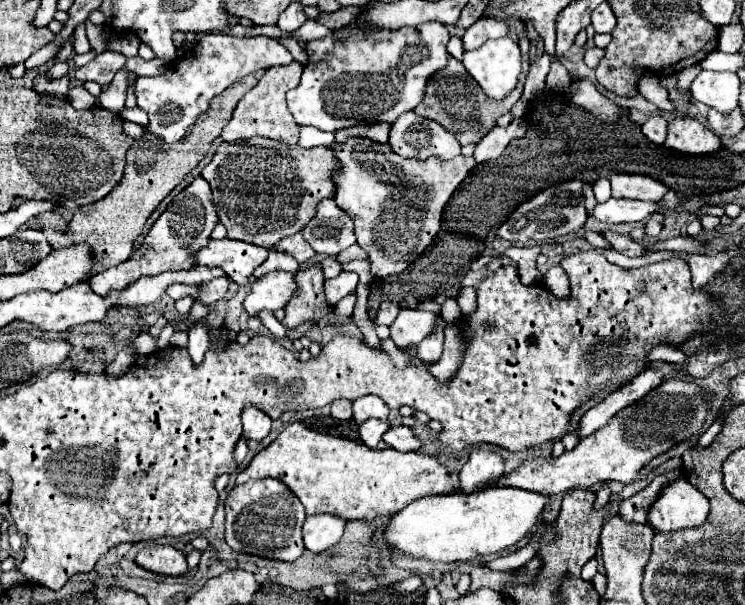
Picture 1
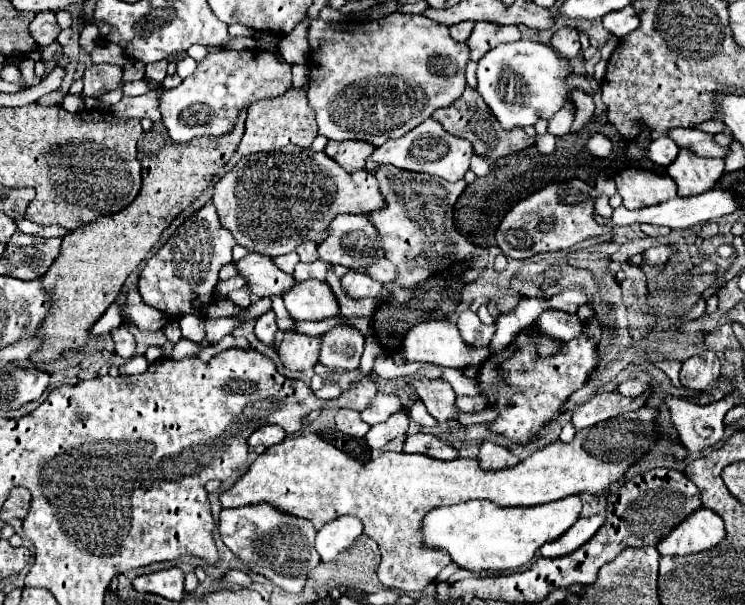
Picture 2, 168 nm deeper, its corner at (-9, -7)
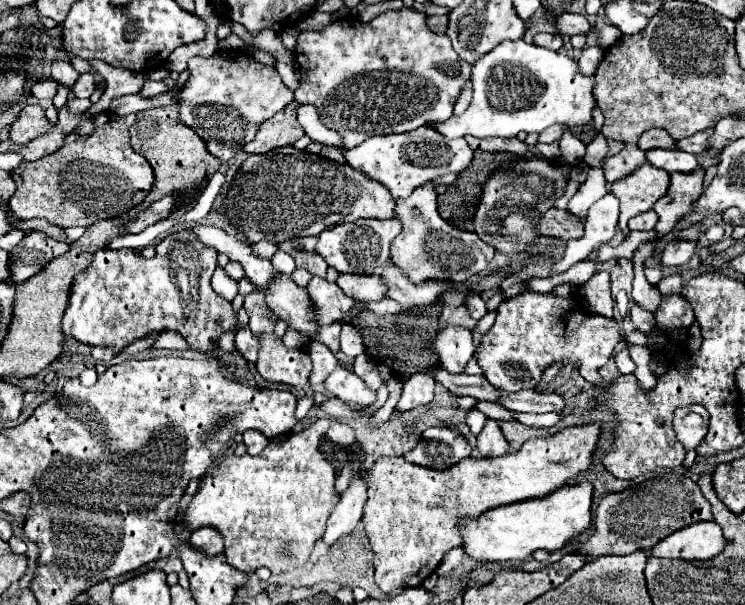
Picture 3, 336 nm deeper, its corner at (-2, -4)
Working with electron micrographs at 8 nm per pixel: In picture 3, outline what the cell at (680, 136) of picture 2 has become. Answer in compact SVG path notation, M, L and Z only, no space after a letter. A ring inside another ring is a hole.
M652 128L648 132L644 132L638 140L638 146L642 150L648 150L648 148L670 148L670 150L676 150L676 140L664 130L664 128Z

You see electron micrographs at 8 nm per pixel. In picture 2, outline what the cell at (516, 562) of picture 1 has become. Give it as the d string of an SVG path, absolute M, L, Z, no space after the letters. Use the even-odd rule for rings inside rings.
M605 511L593 515L593 517L581 517L565 535L561 535L557 541L545 543L541 547L541 555L543 557L563 557L567 553L573 553L575 549L579 549L583 543L587 543L597 529L603 525L605 521Z

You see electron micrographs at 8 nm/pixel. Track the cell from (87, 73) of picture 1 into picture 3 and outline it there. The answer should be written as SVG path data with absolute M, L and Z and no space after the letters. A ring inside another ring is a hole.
M94 70L80 74L80 78L76 80L76 84L72 86L72 92L78 98L90 98L92 96L92 92L94 92L94 74L96 74Z

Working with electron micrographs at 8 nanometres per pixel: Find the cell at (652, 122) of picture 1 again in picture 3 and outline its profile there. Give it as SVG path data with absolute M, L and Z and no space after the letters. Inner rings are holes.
M652 148L646 152L646 160L662 168L666 172L692 172L698 168L698 160L694 154L682 152L682 150L664 150L664 148Z

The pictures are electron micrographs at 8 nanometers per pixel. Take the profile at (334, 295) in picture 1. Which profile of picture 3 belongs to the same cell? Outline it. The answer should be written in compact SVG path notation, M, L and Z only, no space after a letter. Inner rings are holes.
M340 274L336 284L344 290L346 296L360 302L380 300L386 296L384 282L376 274Z

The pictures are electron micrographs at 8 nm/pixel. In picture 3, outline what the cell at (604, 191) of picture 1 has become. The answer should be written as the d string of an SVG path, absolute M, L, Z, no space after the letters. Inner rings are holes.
M590 168L586 182L578 188L574 198L570 200L568 210L576 216L586 216L588 208L606 194L608 190L606 190L606 178L604 178L602 168Z

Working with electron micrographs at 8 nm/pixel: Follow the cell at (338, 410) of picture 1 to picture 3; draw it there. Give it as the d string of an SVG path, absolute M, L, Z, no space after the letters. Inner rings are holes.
M332 420L332 424L330 424L326 436L328 436L332 442L340 444L340 446L350 446L352 442L356 442L354 430L350 428L350 424L340 422L340 420Z

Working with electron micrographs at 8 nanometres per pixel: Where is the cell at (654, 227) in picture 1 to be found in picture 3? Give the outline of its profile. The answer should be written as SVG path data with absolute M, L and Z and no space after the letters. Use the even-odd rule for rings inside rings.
M648 210L648 212L640 214L640 216L634 216L628 226L630 226L630 230L654 230L656 222L658 222L656 212L654 210Z

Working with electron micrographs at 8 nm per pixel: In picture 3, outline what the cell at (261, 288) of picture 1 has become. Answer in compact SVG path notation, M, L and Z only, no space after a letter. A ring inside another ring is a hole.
M314 276L306 286L306 292L312 302L312 318L318 326L328 326L338 320L356 322L354 318L350 318L350 310L356 306L356 300L344 296L338 284Z

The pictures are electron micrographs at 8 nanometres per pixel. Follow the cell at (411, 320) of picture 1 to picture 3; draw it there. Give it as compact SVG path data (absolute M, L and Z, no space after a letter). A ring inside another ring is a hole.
M452 324L442 328L430 346L434 346L440 364L450 374L460 374L476 350L472 342L472 332L468 328Z

